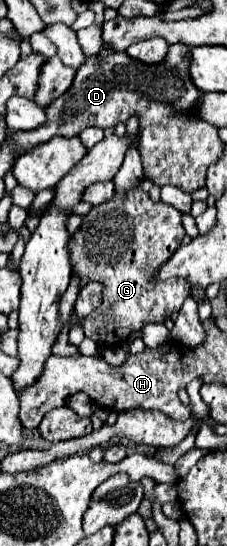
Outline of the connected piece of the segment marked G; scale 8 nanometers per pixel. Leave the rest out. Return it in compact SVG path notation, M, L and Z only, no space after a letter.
M131 187L127 191L117 191L107 203L93 207L87 215L83 215L83 223L75 235L69 239L69 261L71 273L77 275L79 289L83 289L89 281L101 283L105 289L101 293L101 305L93 309L89 317L81 321L85 337L93 339L97 345L115 347L121 345L131 333L141 331L147 323L163 323L171 313L179 311L183 301L189 297L189 285L185 281L155 281L155 271L169 261L173 251L181 245L185 237L185 229L181 225L181 213L165 203L153 203L149 193L141 187Z

